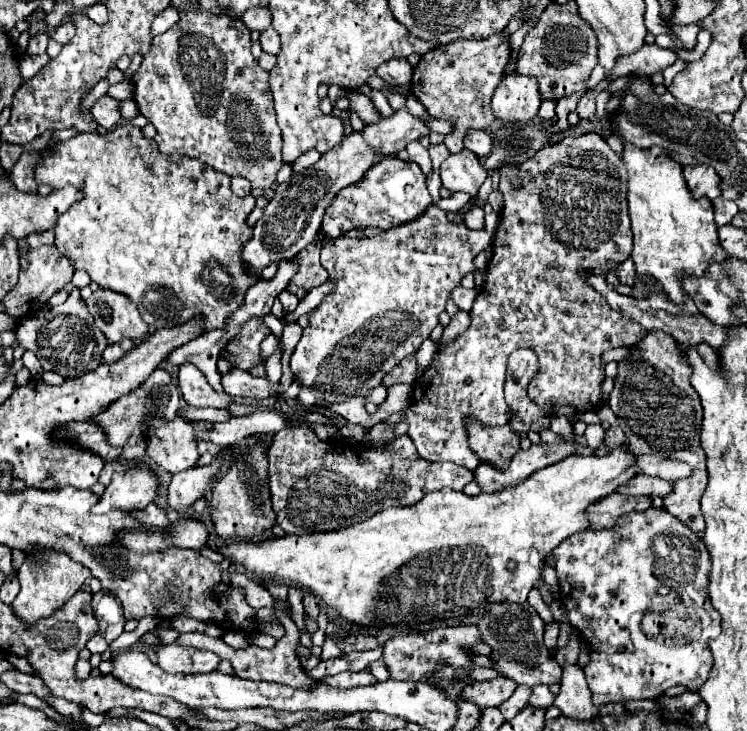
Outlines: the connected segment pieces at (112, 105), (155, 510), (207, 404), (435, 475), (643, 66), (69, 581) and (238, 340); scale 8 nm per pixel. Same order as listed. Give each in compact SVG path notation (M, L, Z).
M109 96L99 98L99 100L93 104L93 108L91 108L91 116L93 116L93 120L95 120L101 128L105 128L105 130L115 128L115 126L121 122L119 100L109 98Z
M149 504L147 508L143 508L139 512L133 512L133 516L137 520L141 520L143 524L147 524L147 526L159 526L159 528L169 526L169 518L167 518L165 510L159 508L157 504Z
M191 364L179 368L179 390L183 400L195 408L227 408L231 402L231 395L217 394Z
M301 426L301 428L287 428L277 432L269 448L269 488L271 488L273 510L277 514L277 524L287 534L297 534L297 536L341 530L359 524L385 508L413 506L425 494L441 488L463 490L471 480L473 474L467 468L449 462L429 462L417 456L417 450L413 448L409 436L399 436L383 450L375 450L365 442L355 442L347 438L341 440L331 438L323 442L313 434L311 428Z
M657 44L643 46L641 50L619 56L615 62L615 68L611 70L613 78L623 78L623 76L651 76L655 72L661 72L663 68L671 66L677 60L677 54L665 48L659 48Z
M51 552L45 560L39 560L37 556L25 556L21 568L19 568L19 582L21 582L21 592L13 600L13 610L15 614L25 622L33 624L41 618L51 616L55 610L59 610L81 586L83 582L91 576L89 570L85 570L83 564L73 562L65 552Z
M249 318L239 334L235 334L223 350L227 350L227 360L239 370L251 370L263 362L261 358L261 342L271 334L263 324L263 318Z

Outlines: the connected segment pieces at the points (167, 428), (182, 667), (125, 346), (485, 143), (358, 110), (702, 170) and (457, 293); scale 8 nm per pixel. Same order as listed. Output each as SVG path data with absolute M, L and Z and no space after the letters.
M153 418L145 424L143 434L149 458L171 474L193 468L199 460L193 426L183 418L171 422L165 418Z
M177 642L157 648L157 664L169 674L205 674L217 668L219 656L207 650L181 646Z
M126 338L121 342L117 342L117 344L109 344L109 346L105 348L105 352L103 352L103 362L107 362L107 364L117 362L131 346L133 346L133 341Z
M469 130L465 134L465 138L463 138L463 146L467 150L471 150L473 154L477 154L477 156L489 156L491 146L493 146L493 140L483 130Z
M355 90L355 92L351 92L347 98L349 98L349 102L351 102L353 112L355 112L365 124L377 122L377 120L381 118L381 114L375 112L375 106L373 106L373 102L371 102L371 98L369 98L367 94Z
M705 166L683 168L683 176L693 198L715 200L717 196L721 196L721 188L719 188L721 180L717 180L717 172L713 172L713 168L705 168Z
M459 286L459 288L455 288L455 290L453 290L451 298L453 298L453 300L455 300L455 304L459 306L459 310L465 310L465 312L469 312L469 308L473 306L475 294L477 294L477 290L467 290L467 288Z

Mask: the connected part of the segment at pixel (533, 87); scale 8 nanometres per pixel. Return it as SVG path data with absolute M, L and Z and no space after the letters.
M519 72L507 74L493 94L491 108L497 118L509 122L531 122L537 118L537 108L541 104L539 82L533 76L523 76Z

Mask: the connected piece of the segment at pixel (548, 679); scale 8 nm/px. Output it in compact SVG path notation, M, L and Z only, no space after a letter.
M527 602L495 604L485 616L481 616L475 622L475 626L481 632L481 642L485 642L491 648L491 656L489 656L493 662L491 668L499 672L499 676L505 676L525 686L535 686L535 684L551 686L557 684L557 680L561 680L561 666L549 656L549 650L543 644L545 622Z

